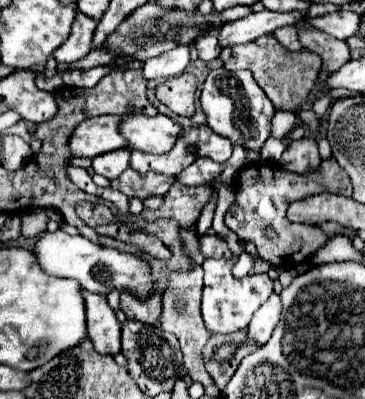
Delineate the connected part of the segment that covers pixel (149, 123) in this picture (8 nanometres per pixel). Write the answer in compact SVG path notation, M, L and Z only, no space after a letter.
M157 113L155 117L149 115L121 115L119 133L127 141L129 151L141 153L167 153L181 127L169 119L167 115Z

